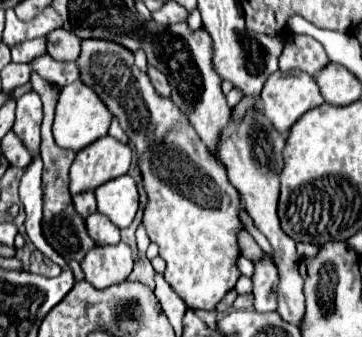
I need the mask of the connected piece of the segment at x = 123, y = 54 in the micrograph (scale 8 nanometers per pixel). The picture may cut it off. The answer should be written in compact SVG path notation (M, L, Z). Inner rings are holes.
M83 40L77 66L81 68L81 80L101 96L135 144L149 196L143 224L167 264L167 284L189 308L215 310L241 276L237 268L237 256L241 254L237 232L245 226L239 218L243 210L239 192L231 186L225 168L197 136L185 112L171 98L157 96L149 76L133 64L133 54L127 48L107 40Z

